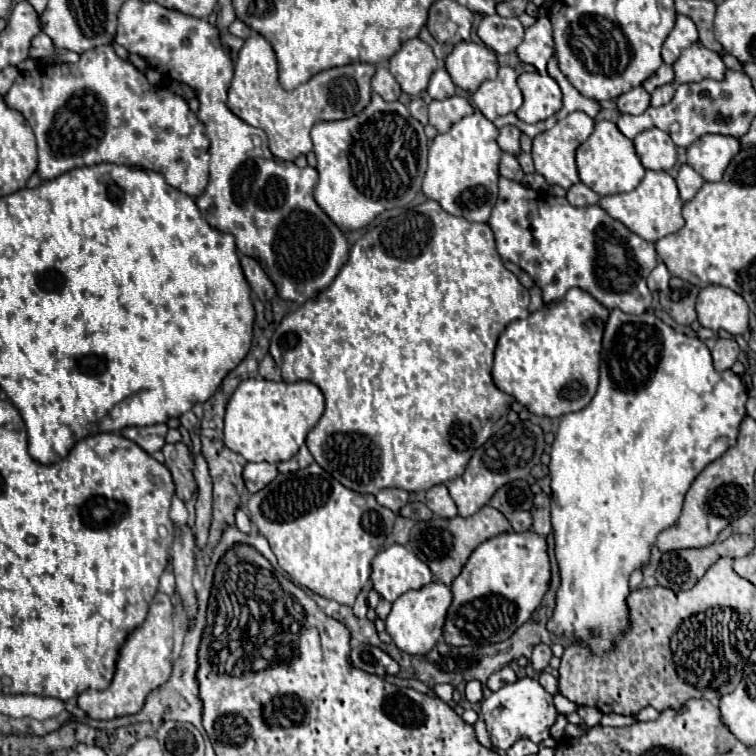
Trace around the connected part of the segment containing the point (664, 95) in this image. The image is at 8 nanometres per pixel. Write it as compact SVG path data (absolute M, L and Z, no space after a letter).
M661 85L651 93L651 107L659 107L665 105L667 101L671 101L671 97L675 95L675 87L673 85Z

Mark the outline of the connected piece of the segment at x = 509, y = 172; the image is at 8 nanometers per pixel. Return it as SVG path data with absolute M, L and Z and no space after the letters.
M503 153L499 173L501 173L501 177L507 177L507 179L511 179L511 181L519 181L519 183L521 183L521 179L525 177L523 169L519 167L519 161L517 161L513 155L509 155L509 153Z

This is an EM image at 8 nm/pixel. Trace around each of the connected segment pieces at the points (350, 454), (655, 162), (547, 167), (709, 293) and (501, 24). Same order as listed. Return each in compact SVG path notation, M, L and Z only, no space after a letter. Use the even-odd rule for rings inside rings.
M425 201L413 209L407 209L399 217L393 217L369 229L351 247L349 261L341 267L335 281L325 291L321 291L317 299L309 299L297 311L289 313L275 329L271 341L271 355L283 371L283 381L291 383L297 379L307 379L315 383L325 395L323 417L309 431L305 441L315 461L347 489L357 493L371 493L371 495L375 495L385 487L397 487L409 493L427 491L433 485L461 477L475 449L479 449L493 435L493 425L511 409L511 403L515 401L511 395L497 389L491 379L493 351L503 329L511 321L525 319L529 315L527 307L529 307L529 291L503 265L495 249L493 231L487 223L471 223L463 217L455 217L443 211L437 201Z
M647 129L643 133L639 133L635 139L635 149L637 149L637 157L641 159L645 169L653 169L653 171L669 171L675 163L677 163L677 151L675 151L675 143L671 141L669 133L661 131L661 129Z
M573 111L565 119L559 119L549 131L543 131L541 135L537 135L533 139L533 151L531 151L535 161L535 171L541 173L547 179L547 183L559 185L563 189L569 189L571 185L579 183L575 151L593 133L593 127L595 127L595 121L589 115L585 115L583 111Z
M709 285L697 295L697 321L713 331L739 335L749 329L749 307L739 293L721 285Z
M499 15L483 17L477 33L489 49L501 55L515 51L517 45L523 41L523 25L517 17L511 17L511 19L505 19Z

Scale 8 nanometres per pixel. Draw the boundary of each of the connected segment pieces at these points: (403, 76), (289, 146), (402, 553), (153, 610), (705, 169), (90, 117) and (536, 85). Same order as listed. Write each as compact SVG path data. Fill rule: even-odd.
M419 37L405 41L389 61L391 75L397 79L401 89L413 97L427 89L429 77L437 67L439 63L433 55L433 49Z
M251 33L237 55L227 107L245 123L267 133L269 149L277 159L295 161L299 155L307 155L311 151L309 131L317 121L347 119L361 113L369 105L373 73L375 67L369 63L325 69L301 87L285 91L277 79L277 61L273 47L263 35Z
M399 543L381 549L373 557L371 569L373 589L387 601L395 601L411 589L421 589L433 579L429 567Z
M157 591L149 605L147 619L135 627L119 647L119 657L115 663L115 675L107 689L95 691L87 689L79 695L77 705L91 717L91 719L113 719L121 715L137 713L143 707L147 693L163 685L171 675L171 649L173 649L173 605L169 595Z
M703 135L687 149L691 165L705 181L719 181L729 161L739 153L739 141L727 135Z
M111 45L85 51L77 63L43 63L33 71L21 73L5 93L5 103L27 119L37 137L37 173L41 179L55 179L75 167L119 163L157 171L171 187L187 193L189 197L199 197L199 193L207 187L209 139L205 137L197 115L189 109L183 97L175 95L167 87L149 85L147 77L129 61L117 57Z
M523 73L519 75L519 89L523 93L523 105L517 109L517 117L525 123L545 121L563 107L563 97L557 81L551 75Z

